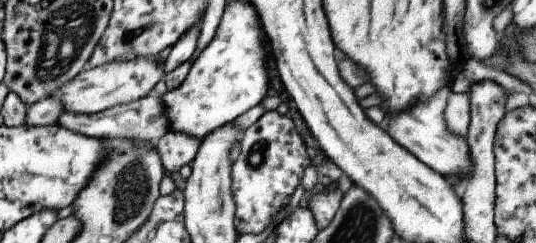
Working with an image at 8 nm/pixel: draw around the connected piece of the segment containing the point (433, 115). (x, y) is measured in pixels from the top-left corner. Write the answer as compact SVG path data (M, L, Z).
M445 86L437 95L434 95L427 103L417 104L412 109L399 114L387 114L389 118L389 134L397 144L407 148L413 156L417 156L423 164L427 164L431 170L435 170L440 176L454 177L459 181L467 179L474 170L474 162L471 161L470 145L465 137L450 132L444 113L452 90Z

